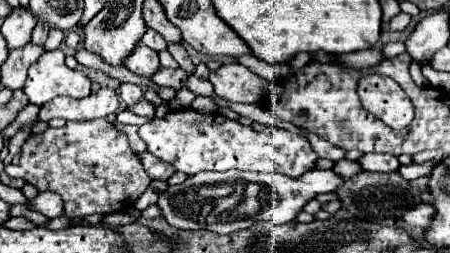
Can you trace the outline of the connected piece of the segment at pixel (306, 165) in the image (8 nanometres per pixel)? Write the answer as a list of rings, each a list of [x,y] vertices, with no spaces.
[[[145,98],[128,109],[150,119],[139,127],[139,137],[145,141],[147,151],[161,161],[171,163],[185,175],[195,175],[199,171],[245,169],[259,173],[281,173],[297,179],[305,171],[311,171],[319,159],[307,139],[275,125],[267,125],[265,131],[255,131],[253,127],[241,125],[239,121],[227,119],[219,113],[199,113],[189,107],[167,111],[165,117],[157,119],[154,105]]]

